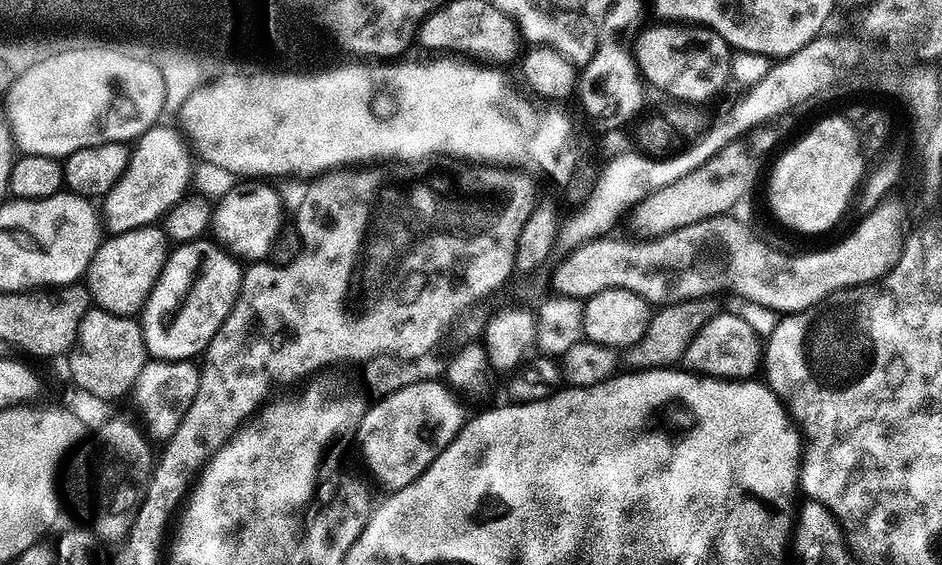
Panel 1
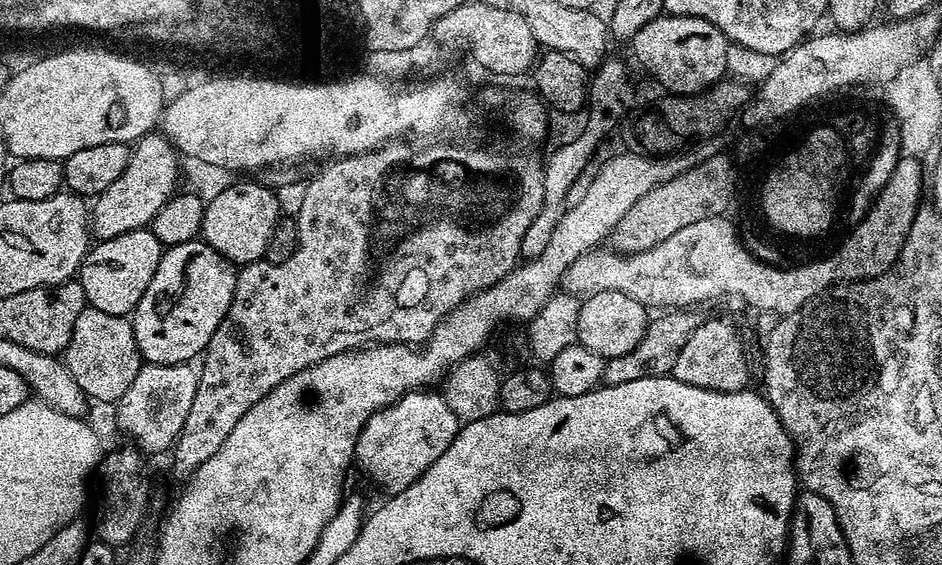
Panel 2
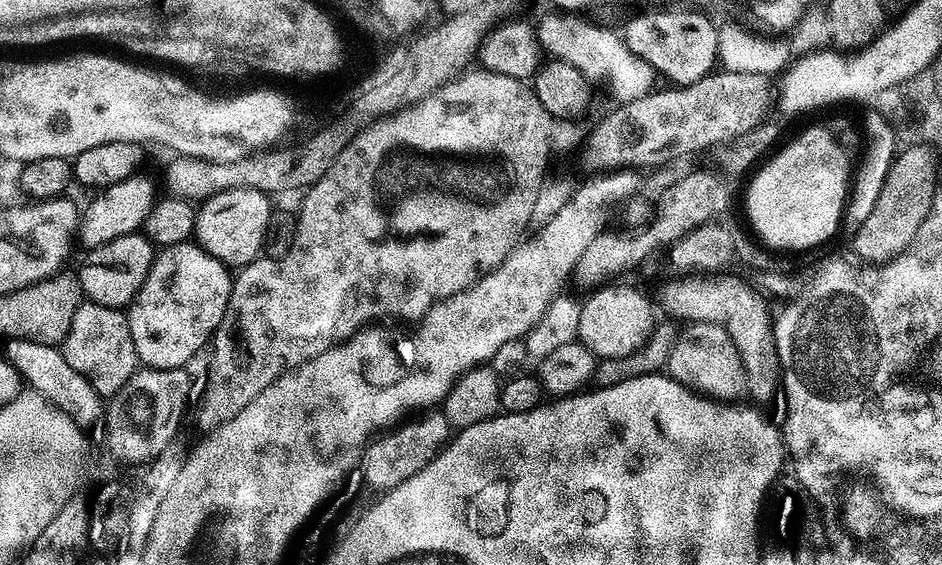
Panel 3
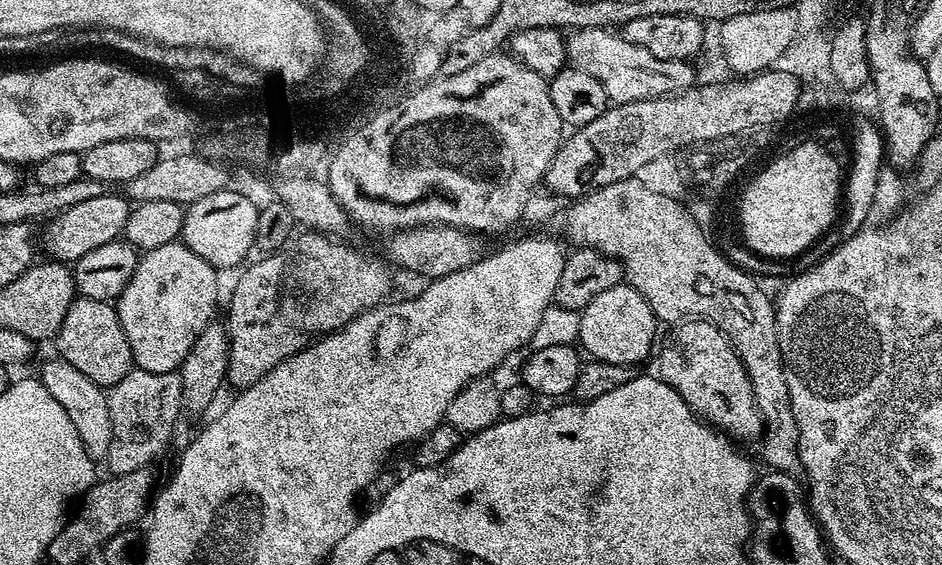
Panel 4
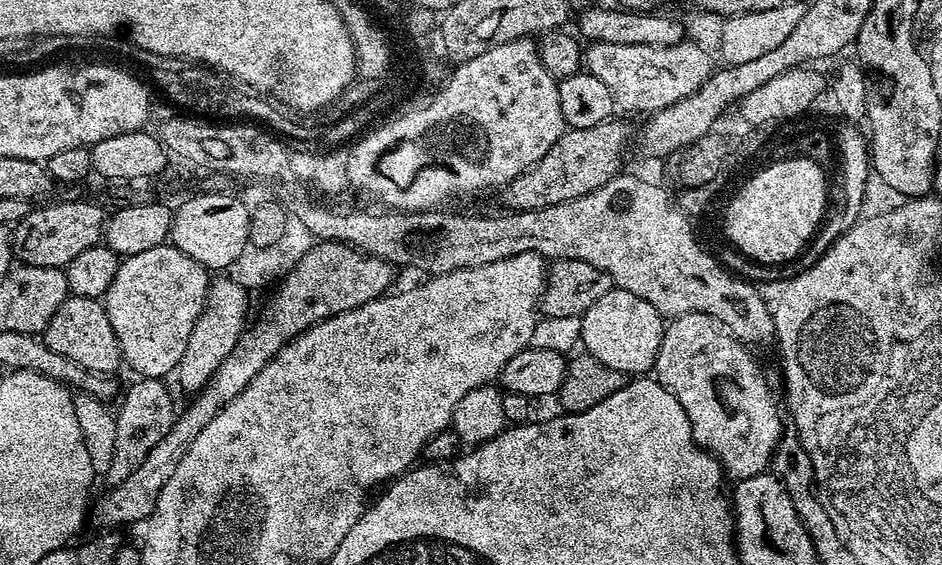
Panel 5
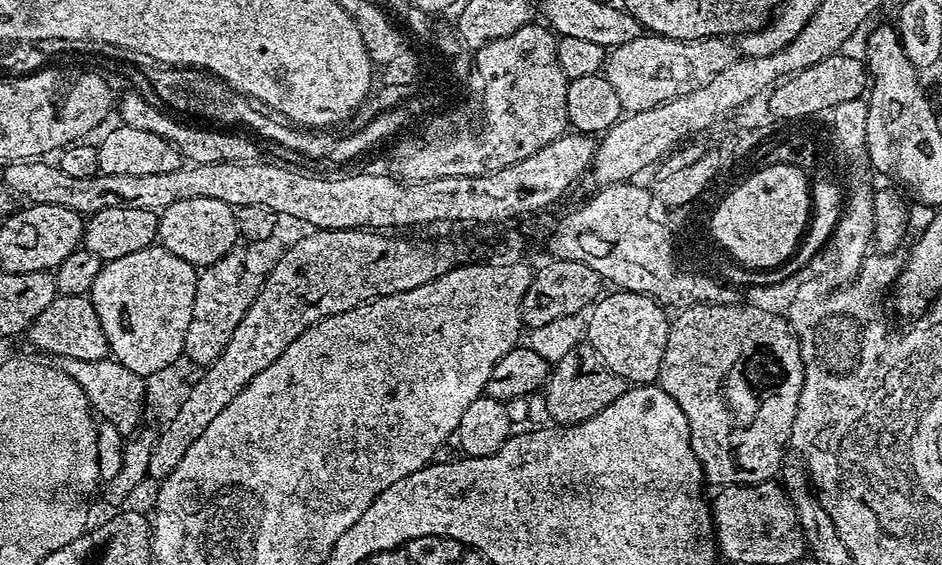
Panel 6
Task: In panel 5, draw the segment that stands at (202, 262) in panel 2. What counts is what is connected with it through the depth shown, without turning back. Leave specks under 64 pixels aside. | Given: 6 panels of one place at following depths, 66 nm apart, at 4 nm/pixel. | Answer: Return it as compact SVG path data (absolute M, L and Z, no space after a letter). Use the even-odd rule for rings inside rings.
M168 242L154 246L154 250L142 250L142 254L121 259L110 286L103 294L102 303L110 318L110 326L114 326L123 363L129 364L137 377L164 378L167 372L175 373L179 369L186 342L190 342L190 330L194 330L194 322L198 322L198 314L202 314L204 309L209 283L209 269Z

